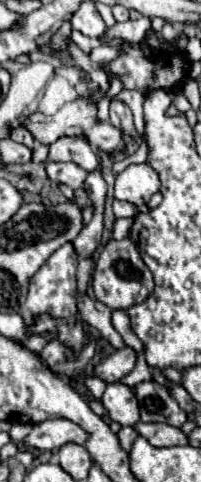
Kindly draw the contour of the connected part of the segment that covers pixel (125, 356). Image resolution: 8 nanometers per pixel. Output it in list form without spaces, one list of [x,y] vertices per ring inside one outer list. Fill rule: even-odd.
[[[125,346],[121,350],[115,350],[113,354],[105,356],[95,366],[95,374],[99,378],[103,378],[107,384],[119,382],[123,376],[127,376],[135,368],[135,360],[137,360],[137,352],[131,346]]]

